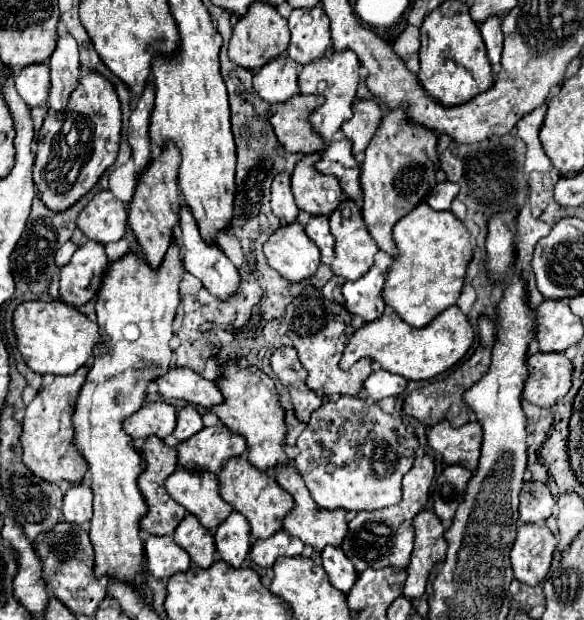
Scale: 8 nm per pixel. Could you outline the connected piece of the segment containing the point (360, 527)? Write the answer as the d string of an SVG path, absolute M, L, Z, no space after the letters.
M428 454L418 456L414 460L412 470L402 480L404 494L402 494L400 504L388 506L388 508L382 508L376 512L358 512L354 516L354 520L350 522L350 532L344 538L342 550L358 572L362 572L366 568L384 568L384 566L402 570L410 564L410 554L414 548L412 520L428 502L428 490L430 490L432 480L434 480L434 458Z

